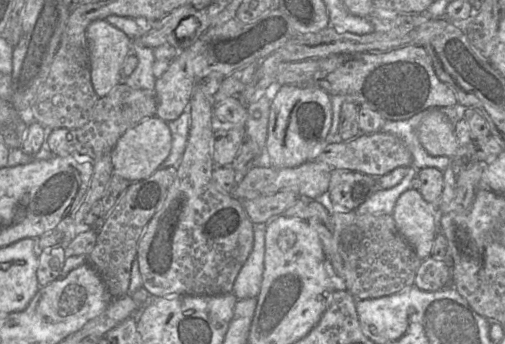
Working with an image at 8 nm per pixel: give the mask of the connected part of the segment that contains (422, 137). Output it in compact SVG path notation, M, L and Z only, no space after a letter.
M439 108L427 110L431 111L421 120L417 129L421 146L431 155L453 157L458 149L453 122Z

